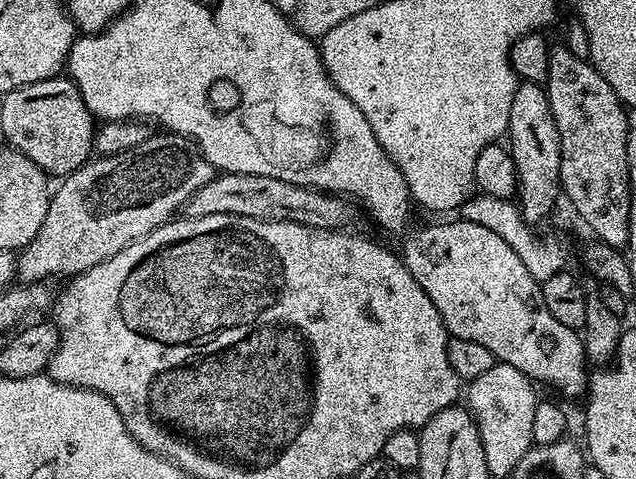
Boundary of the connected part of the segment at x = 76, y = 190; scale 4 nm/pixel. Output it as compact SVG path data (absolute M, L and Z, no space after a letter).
M171 133L149 134L134 149L126 149L117 155L101 155L89 158L88 162L74 173L59 180L60 188L51 192L49 209L42 229L38 229L34 241L16 255L16 279L20 283L39 283L47 275L71 277L81 275L86 269L114 257L126 245L161 227L187 204L188 199L214 174L211 161L199 147L185 135Z

